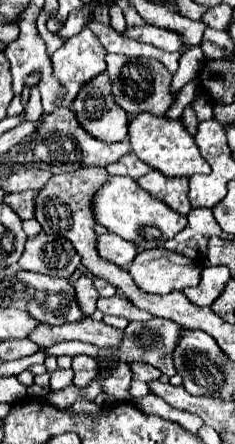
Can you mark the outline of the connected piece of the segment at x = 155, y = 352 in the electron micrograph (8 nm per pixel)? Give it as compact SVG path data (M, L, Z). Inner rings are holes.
M152 317L150 321L132 321L128 327L126 327L126 337L122 341L122 347L118 351L102 351L94 345L88 345L88 343L80 343L80 341L64 341L64 343L56 343L48 349L44 349L46 357L60 357L60 355L70 355L70 357L76 357L80 353L86 353L86 355L92 355L94 359L112 359L112 361L142 361L142 363L148 363L148 365L154 365L158 367L162 373L166 373L168 377L176 375L176 367L172 363L172 351L176 349L176 343L180 341L180 335L184 335L182 327L172 323L170 319L160 319L160 317Z

